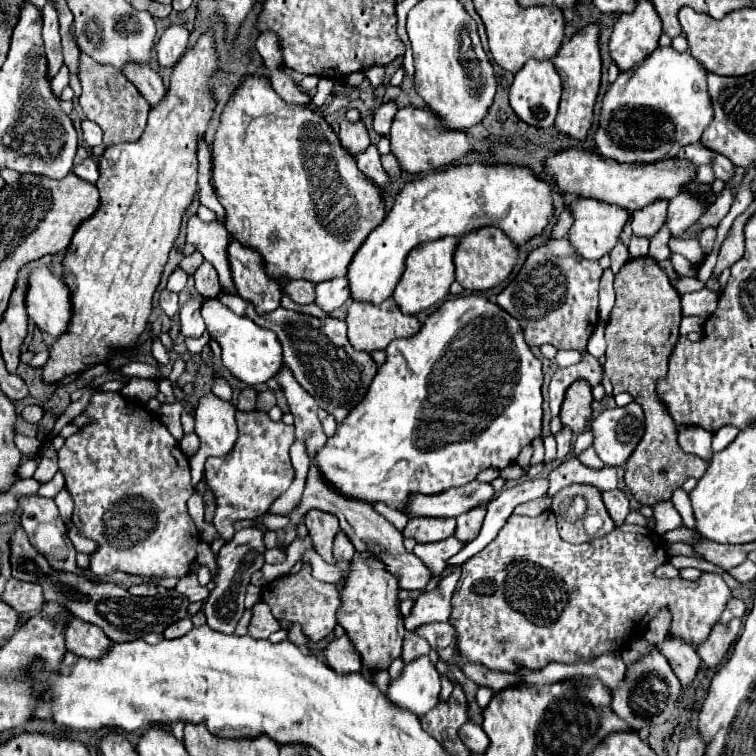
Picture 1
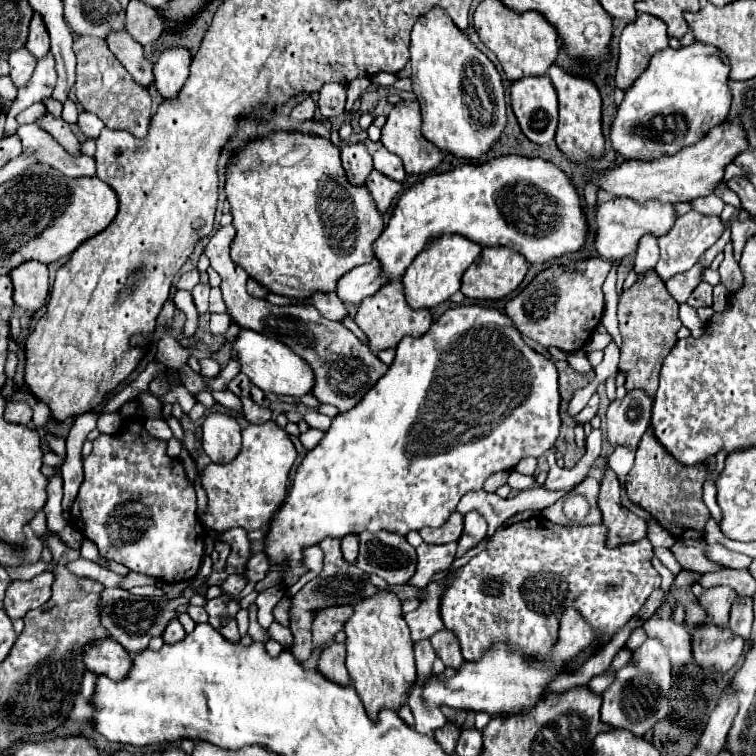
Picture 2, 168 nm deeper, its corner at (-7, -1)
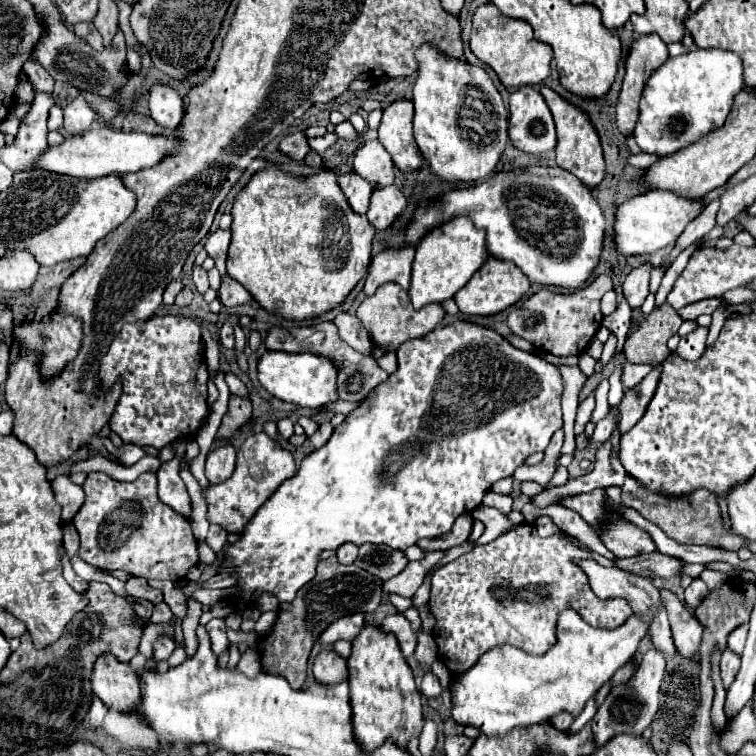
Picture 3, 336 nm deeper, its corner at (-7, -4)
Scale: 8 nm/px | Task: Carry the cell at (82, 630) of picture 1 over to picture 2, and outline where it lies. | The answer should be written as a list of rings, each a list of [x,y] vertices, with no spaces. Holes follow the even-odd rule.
[[[101,639],[87,647],[87,669],[95,675],[107,675],[113,681],[121,681],[129,675],[131,655],[113,639]]]

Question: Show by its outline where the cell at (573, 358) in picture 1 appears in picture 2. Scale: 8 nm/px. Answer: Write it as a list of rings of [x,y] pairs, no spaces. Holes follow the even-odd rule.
[[[593,333],[591,339],[587,341],[587,345],[583,347],[583,351],[589,353],[589,351],[595,351],[595,349],[605,349],[611,341],[613,341],[613,339],[611,339],[609,333]]]

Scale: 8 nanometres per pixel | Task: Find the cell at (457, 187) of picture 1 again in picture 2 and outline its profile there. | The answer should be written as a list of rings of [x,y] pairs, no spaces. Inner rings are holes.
[[[497,157],[483,165],[463,163],[453,171],[441,175],[429,175],[423,181],[415,183],[409,191],[401,195],[397,207],[375,241],[375,257],[381,261],[383,273],[389,277],[399,277],[411,265],[411,261],[421,253],[431,237],[439,237],[445,233],[461,233],[481,247],[509,247],[521,253],[531,265],[547,263],[551,259],[577,253],[585,247],[587,241],[587,219],[583,213],[583,203],[573,187],[571,179],[553,163],[543,159],[527,159],[527,157]]]

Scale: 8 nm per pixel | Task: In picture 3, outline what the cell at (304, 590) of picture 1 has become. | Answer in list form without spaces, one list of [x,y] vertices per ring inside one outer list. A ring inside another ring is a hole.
[[[359,612],[359,614],[351,614],[351,616],[343,616],[339,620],[335,620],[321,636],[319,636],[319,642],[321,644],[333,644],[337,640],[353,640],[361,626],[365,622],[365,616]]]

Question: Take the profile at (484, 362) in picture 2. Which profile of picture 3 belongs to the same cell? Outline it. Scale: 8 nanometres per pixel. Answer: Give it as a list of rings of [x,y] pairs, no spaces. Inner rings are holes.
[[[457,320],[455,324],[435,328],[433,332],[429,332],[427,336],[423,336],[419,340],[403,342],[397,350],[397,362],[399,362],[399,366],[387,378],[387,382],[375,386],[375,390],[371,390],[371,394],[351,414],[347,414],[347,418],[335,428],[333,436],[329,438],[329,442],[325,446],[321,446],[319,450],[315,450],[303,458],[297,474],[291,476],[289,480],[285,480],[275,490],[275,494],[259,508],[255,518],[247,524],[247,528],[241,534],[241,540],[227,548],[227,560],[225,560],[221,570],[223,572],[233,570],[239,578],[237,586],[243,590],[241,596],[233,598],[235,604],[243,602],[247,606],[253,606],[259,598],[259,594],[253,594],[253,592],[271,592],[273,596],[279,598],[279,602],[291,602],[295,598],[297,590],[313,580],[321,550],[337,548],[345,542],[353,542],[357,546],[361,546],[363,542],[387,544],[391,548],[405,550],[405,548],[413,546],[419,538],[437,538],[437,536],[449,532],[459,514],[465,514],[465,512],[471,512],[473,508],[477,508],[481,504],[483,496],[489,492],[489,488],[497,480],[513,476],[513,472],[525,462],[527,456],[531,456],[535,452],[545,452],[555,430],[563,428],[563,412],[561,412],[563,380],[561,380],[557,366],[549,364],[547,360],[543,360],[537,354],[529,354],[529,352],[515,348],[501,334],[497,334],[495,330],[485,328],[481,324]]]

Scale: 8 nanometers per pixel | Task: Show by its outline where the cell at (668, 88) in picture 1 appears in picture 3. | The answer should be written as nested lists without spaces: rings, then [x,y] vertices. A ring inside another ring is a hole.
[[[693,48],[687,54],[669,58],[659,70],[653,70],[643,88],[639,118],[633,128],[639,148],[647,154],[669,156],[723,126],[735,94],[743,90],[741,72],[741,58],[719,48]]]

